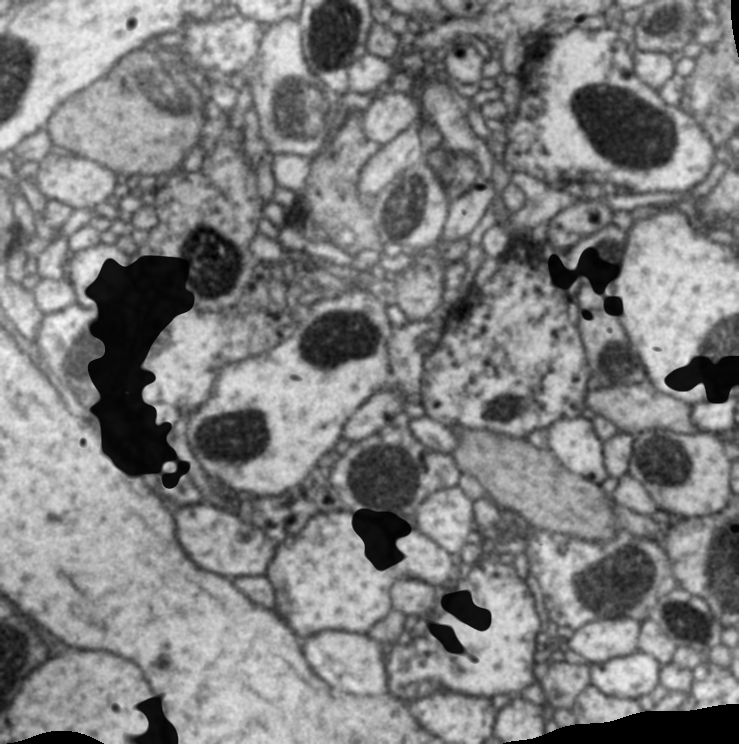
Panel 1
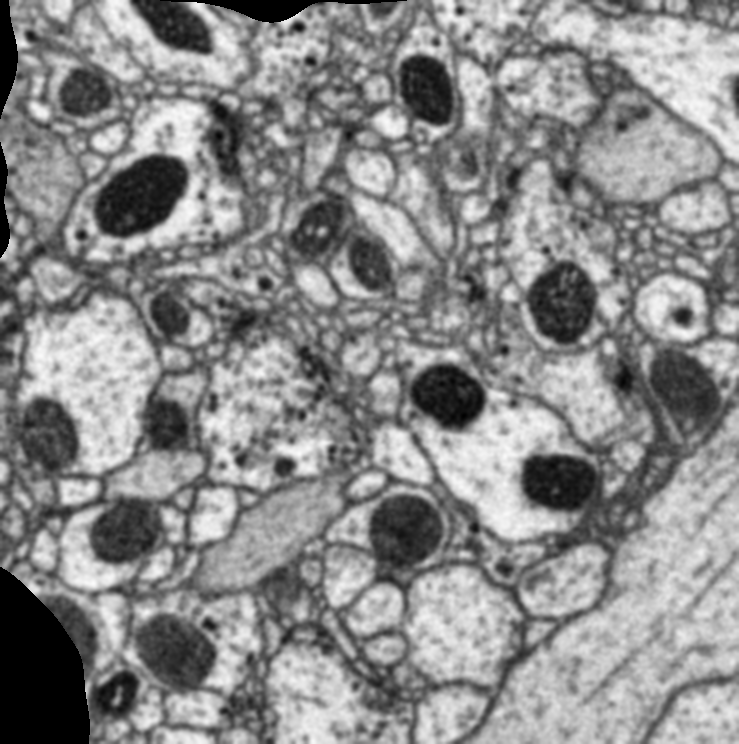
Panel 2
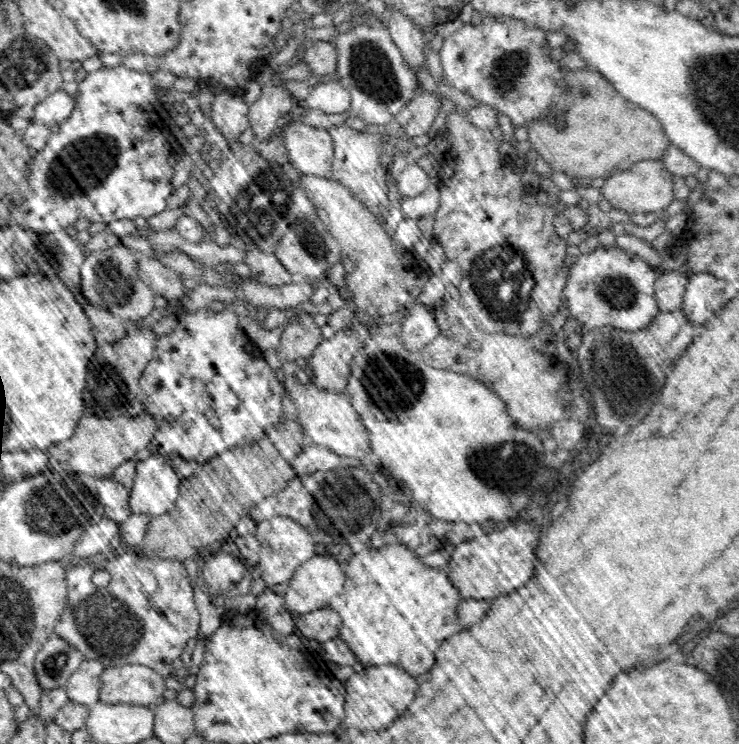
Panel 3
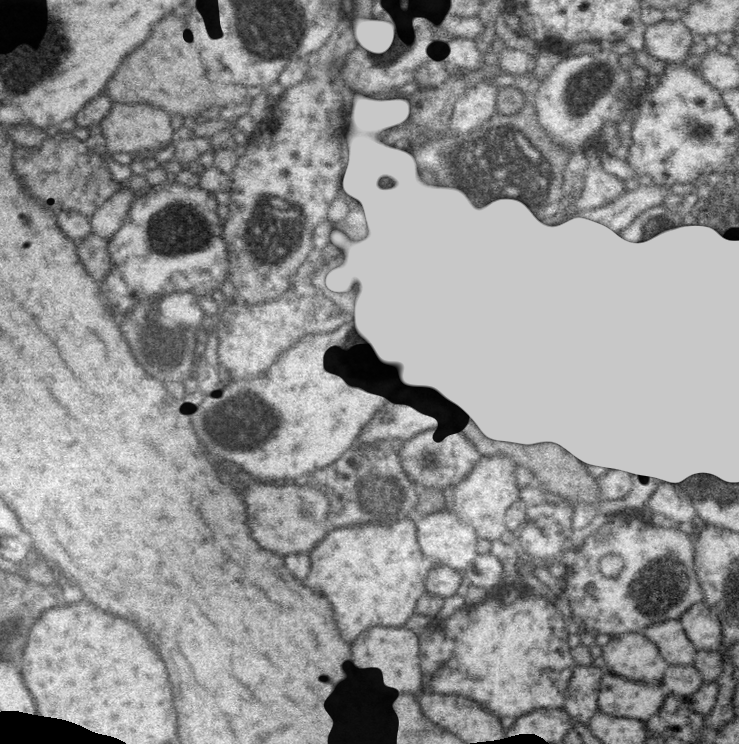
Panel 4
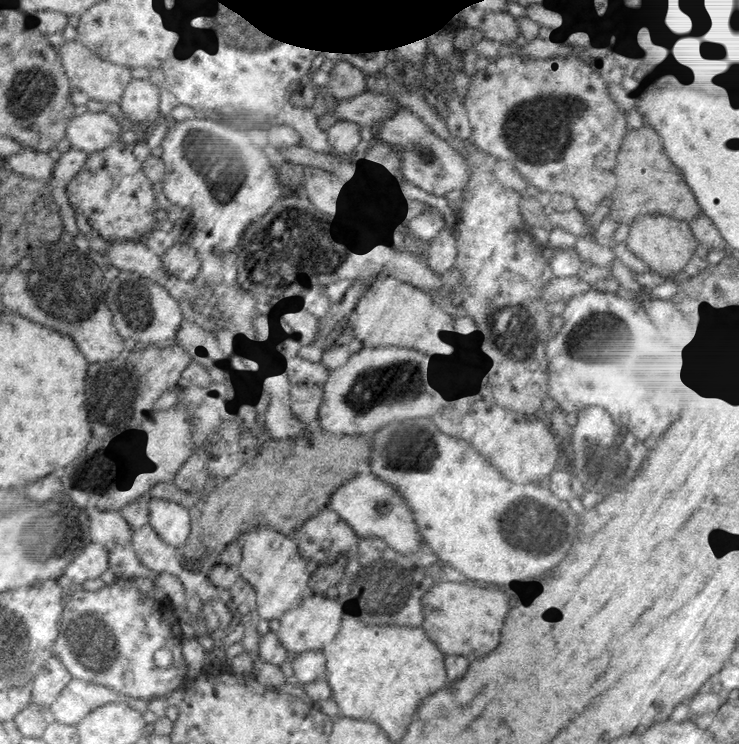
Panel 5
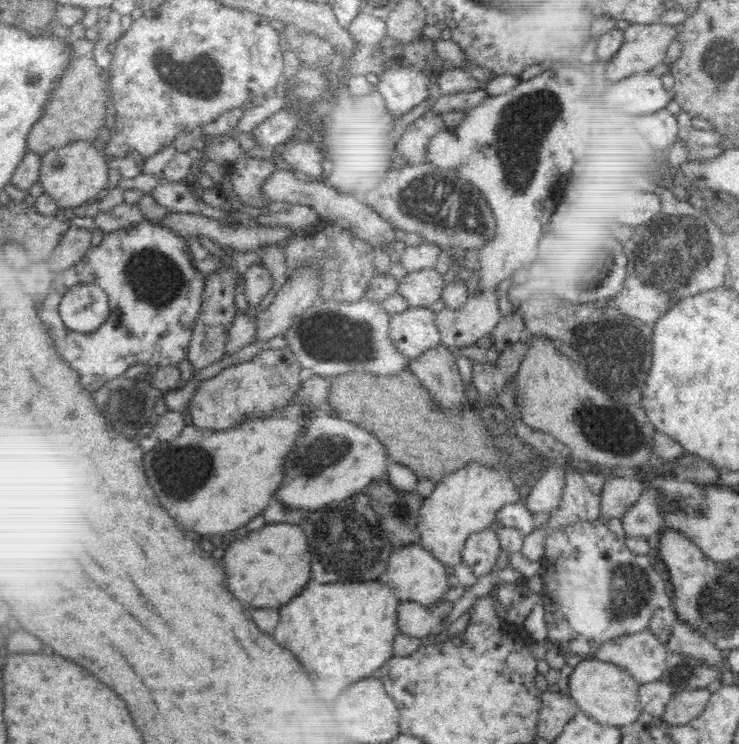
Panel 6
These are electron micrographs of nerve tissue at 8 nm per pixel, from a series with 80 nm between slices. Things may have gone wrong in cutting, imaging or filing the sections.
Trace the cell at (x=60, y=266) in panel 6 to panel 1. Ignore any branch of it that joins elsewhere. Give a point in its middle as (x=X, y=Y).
(x=52, y=295)

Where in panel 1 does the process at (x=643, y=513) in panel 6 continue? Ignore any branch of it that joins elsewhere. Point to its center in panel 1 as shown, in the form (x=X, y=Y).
(x=630, y=494)

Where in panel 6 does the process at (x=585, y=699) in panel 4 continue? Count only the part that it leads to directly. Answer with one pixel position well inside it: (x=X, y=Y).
(x=557, y=710)

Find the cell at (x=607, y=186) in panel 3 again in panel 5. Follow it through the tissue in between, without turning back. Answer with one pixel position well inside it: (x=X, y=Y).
(x=663, y=243)

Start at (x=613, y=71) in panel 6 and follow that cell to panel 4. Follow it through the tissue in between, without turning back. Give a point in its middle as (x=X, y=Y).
(x=721, y=12)

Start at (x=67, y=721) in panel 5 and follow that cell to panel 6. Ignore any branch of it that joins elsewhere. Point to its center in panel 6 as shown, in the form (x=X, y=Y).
(x=642, y=656)

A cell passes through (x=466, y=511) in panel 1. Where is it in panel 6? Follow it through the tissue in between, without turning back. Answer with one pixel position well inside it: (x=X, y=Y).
(x=465, y=503)

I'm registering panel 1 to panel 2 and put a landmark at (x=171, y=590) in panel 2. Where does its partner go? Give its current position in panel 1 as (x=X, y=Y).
(x=620, y=520)

